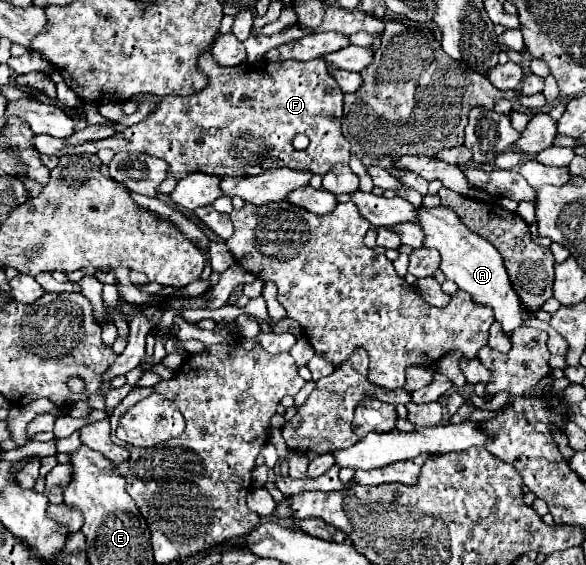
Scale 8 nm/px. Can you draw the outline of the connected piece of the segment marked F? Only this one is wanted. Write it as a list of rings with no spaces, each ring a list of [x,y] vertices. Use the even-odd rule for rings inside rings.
[[[204,52],[198,64],[200,72],[208,76],[208,88],[184,98],[162,98],[156,112],[128,126],[122,134],[84,142],[74,148],[68,146],[64,138],[34,136],[34,148],[48,156],[64,156],[68,150],[96,154],[102,148],[114,152],[144,152],[168,162],[168,174],[178,180],[190,172],[204,172],[220,178],[256,176],[276,166],[326,174],[336,164],[350,162],[350,144],[340,128],[344,94],[322,58],[312,62],[260,60],[224,68],[212,60],[210,52]],[[298,132],[310,138],[310,146],[304,152],[296,152],[292,146],[292,138]]]

